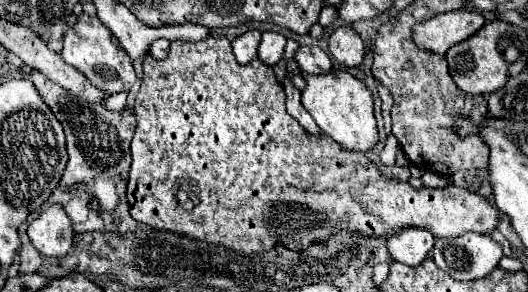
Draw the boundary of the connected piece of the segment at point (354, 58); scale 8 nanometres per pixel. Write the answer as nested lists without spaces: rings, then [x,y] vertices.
[[[338,26],[328,38],[330,54],[344,66],[358,66],[364,58],[364,42],[352,26]]]

